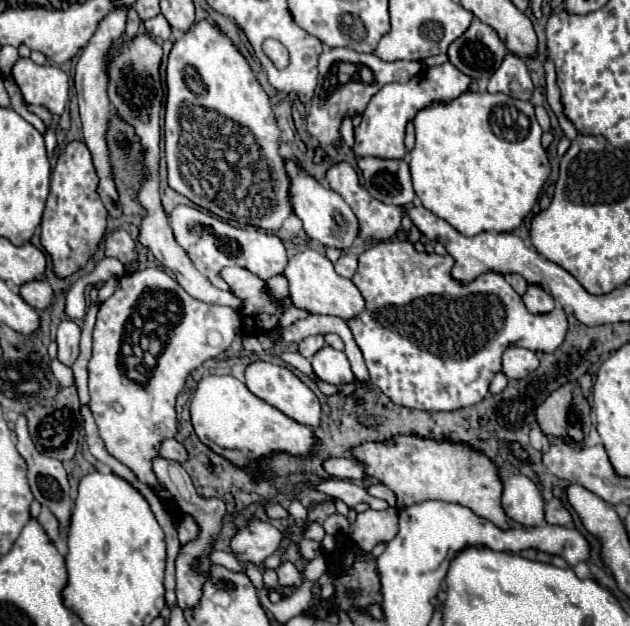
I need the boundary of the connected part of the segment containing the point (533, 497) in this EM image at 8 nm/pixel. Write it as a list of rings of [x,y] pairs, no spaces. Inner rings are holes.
[[[512,475],[504,481],[502,507],[512,521],[524,527],[538,527],[544,523],[542,495],[538,487],[524,475]]]

